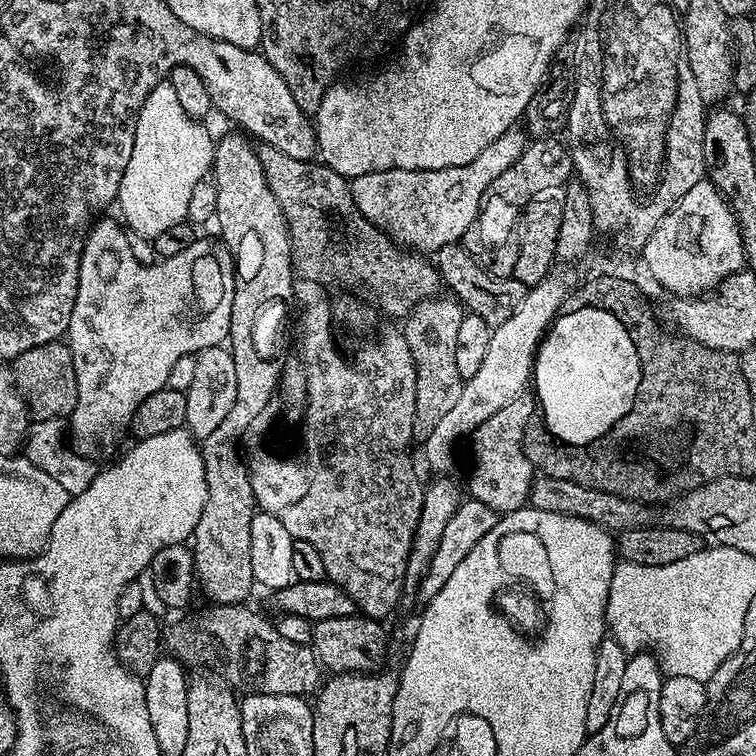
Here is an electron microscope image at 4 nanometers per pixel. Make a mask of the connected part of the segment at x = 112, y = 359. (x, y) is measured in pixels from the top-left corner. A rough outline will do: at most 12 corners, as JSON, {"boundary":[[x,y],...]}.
{"boundary":[[97,219],[66,343],[100,462],[170,366],[227,341],[223,243],[137,264]]}

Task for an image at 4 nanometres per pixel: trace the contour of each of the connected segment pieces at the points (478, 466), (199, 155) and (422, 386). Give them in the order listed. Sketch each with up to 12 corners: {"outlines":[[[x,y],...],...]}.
{"outlines":[[[520,393],[470,437],[471,499],[525,507],[534,466],[524,431],[537,397]],[[171,82],[136,114],[150,184],[118,197],[123,223],[157,238],[188,220],[214,136]],[[437,294],[402,320],[416,426],[430,430],[465,380],[454,346],[466,309]]]}

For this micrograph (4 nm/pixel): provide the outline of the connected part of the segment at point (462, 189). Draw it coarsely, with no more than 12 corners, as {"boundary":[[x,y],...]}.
{"boundary":[[514,126],[466,166],[351,177],[357,210],[416,254],[463,241],[529,143]]}

